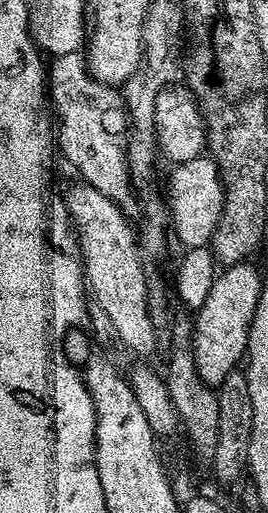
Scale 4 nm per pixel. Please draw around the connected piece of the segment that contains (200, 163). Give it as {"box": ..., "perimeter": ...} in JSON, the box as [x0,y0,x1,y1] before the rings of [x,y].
{"box":[167,155,223,249],"perimeter":[[[208,155],[191,159],[187,163],[179,163],[168,170],[169,193],[167,189],[167,208],[171,218],[171,233],[174,238],[182,241],[185,249],[204,249],[212,242],[213,232],[223,209],[223,187],[221,176],[217,174],[217,164]]]}

